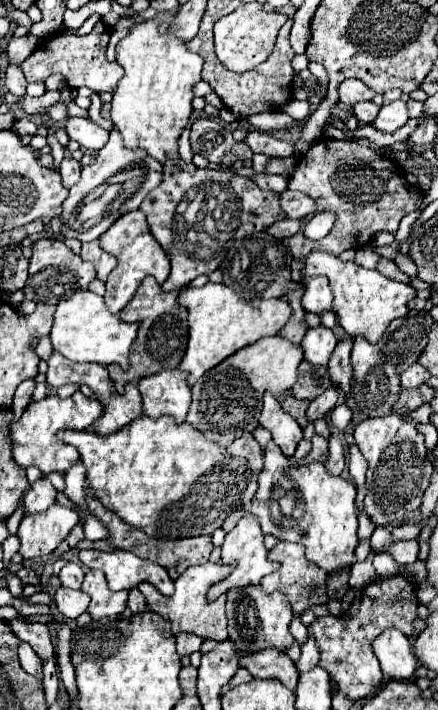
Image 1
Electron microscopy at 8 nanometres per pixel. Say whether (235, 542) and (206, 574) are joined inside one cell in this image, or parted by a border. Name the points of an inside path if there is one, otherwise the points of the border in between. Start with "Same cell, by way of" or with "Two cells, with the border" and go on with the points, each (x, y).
Two cells, with the border (220, 561), (223, 565), (232, 566), (231, 572), (223, 580), (210, 586), (206, 598), (209, 601), (216, 601), (220, 596), (227, 595)

